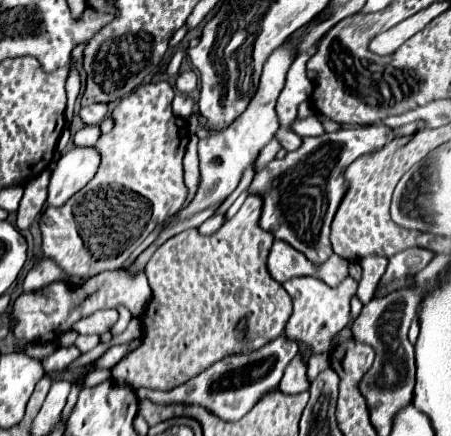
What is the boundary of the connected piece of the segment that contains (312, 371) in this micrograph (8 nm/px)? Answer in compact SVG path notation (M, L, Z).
M311 355L307 359L307 381L317 377L327 367L329 367L329 355Z

